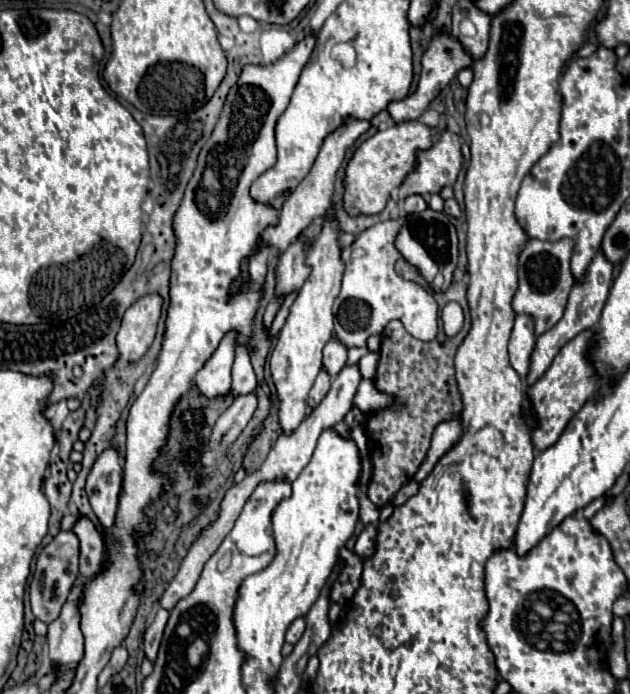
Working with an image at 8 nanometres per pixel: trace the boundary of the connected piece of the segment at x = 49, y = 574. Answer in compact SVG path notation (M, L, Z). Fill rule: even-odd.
M61 531L37 557L37 569L33 575L33 581L29 585L29 599L33 615L45 623L51 623L59 617L63 603L67 601L67 595L73 587L73 581L79 575L79 539L71 531Z

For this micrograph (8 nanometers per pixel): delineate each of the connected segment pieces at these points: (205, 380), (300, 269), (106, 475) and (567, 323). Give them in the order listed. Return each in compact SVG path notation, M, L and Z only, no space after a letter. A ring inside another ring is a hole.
M227 333L213 357L197 373L195 383L209 399L227 395L231 389L231 365L235 359L235 333Z
M295 241L289 245L285 253L281 253L279 263L275 267L275 297L285 297L293 291L299 291L305 279L309 277L309 267L305 265L305 245Z
M109 447L97 457L87 477L89 503L103 527L111 527L115 521L121 481L123 481L123 467L119 461L119 451Z
M599 251L597 257L591 261L589 265L589 271L585 275L585 279L577 281L569 293L569 301L567 301L567 307L565 307L565 313L561 317L561 321L557 325L553 325L553 329L545 331L541 337L537 337L537 343L535 343L535 349L531 353L531 361L529 361L529 371L527 371L527 377L525 377L525 383L527 385L533 385L551 365L551 361L555 359L555 355L559 353L559 349L569 341L573 339L577 333L585 331L585 329L593 329L597 327L599 319L601 319L601 309L607 301L607 295L609 295L609 289L611 289L611 275L613 275L613 265L603 257L603 253Z

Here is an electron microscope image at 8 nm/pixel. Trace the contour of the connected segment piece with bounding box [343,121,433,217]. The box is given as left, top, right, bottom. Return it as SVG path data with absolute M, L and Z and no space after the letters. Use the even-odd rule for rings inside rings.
M403 121L395 123L385 131L377 131L369 139L365 139L349 159L345 167L345 193L343 193L343 207L349 217L357 215L377 215L383 211L389 193L393 187L399 187L403 179L415 169L415 153L419 149L429 149L431 129L421 121Z

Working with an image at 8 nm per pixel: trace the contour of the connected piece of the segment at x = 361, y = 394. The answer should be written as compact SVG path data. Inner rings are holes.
M361 379L353 403L365 415L369 415L369 413L377 413L377 409L385 409L385 405L389 405L389 397L385 397L385 393L377 393L373 379Z

